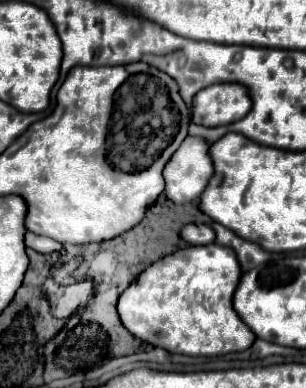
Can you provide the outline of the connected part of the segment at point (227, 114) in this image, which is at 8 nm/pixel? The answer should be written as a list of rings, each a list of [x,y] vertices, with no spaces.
[[[221,83],[201,89],[193,97],[191,123],[205,127],[229,125],[243,119],[251,109],[251,99],[247,89],[237,83]]]

